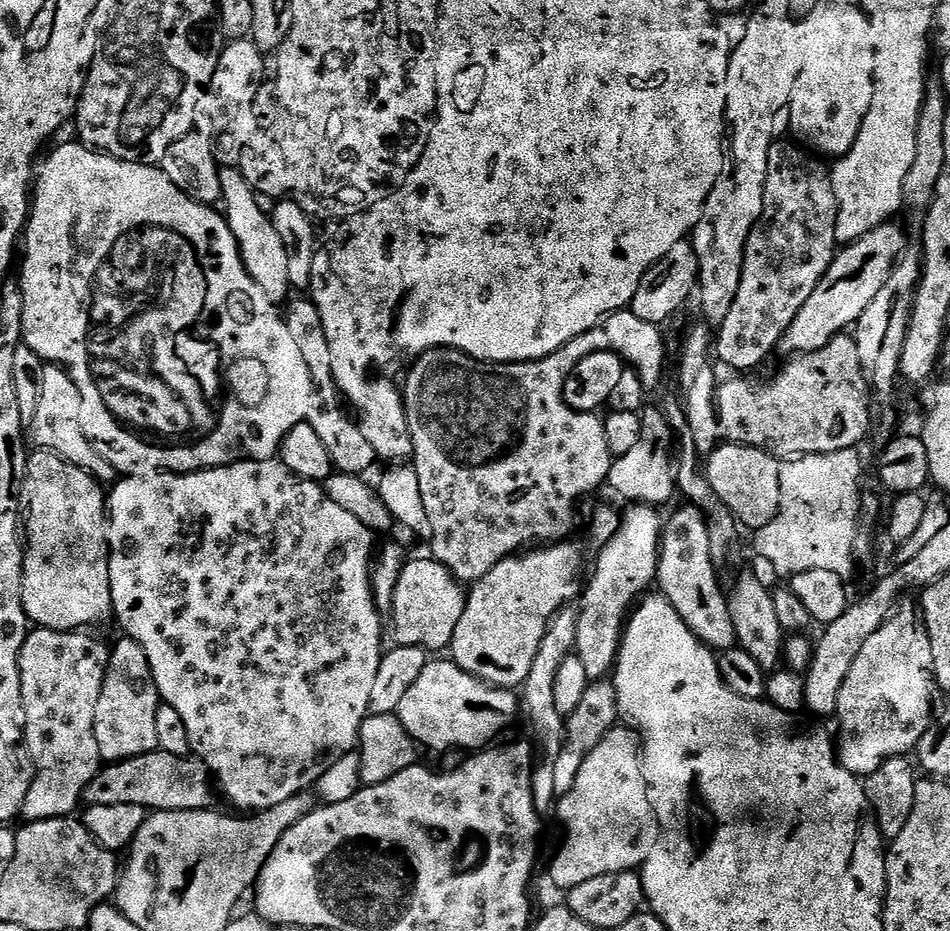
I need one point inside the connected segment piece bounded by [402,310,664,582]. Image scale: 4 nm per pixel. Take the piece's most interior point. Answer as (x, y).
(500, 462)

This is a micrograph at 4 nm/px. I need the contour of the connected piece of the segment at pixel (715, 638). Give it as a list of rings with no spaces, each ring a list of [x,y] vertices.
[[[683,506],[672,517],[667,517],[666,527],[663,529],[663,536],[660,539],[660,561],[657,564],[657,574],[655,583],[660,586],[658,588],[659,595],[665,596],[670,602],[670,606],[674,606],[674,610],[678,610],[678,618],[682,618],[682,622],[686,622],[686,626],[690,626],[690,630],[697,638],[703,642],[707,648],[711,648],[713,652],[719,654],[730,650],[731,648],[737,647],[736,635],[734,634],[734,622],[730,618],[730,606],[728,605],[729,597],[726,595],[726,588],[720,585],[721,573],[714,566],[714,558],[710,554],[710,530],[706,528],[706,522],[704,516],[696,508],[691,506]]]

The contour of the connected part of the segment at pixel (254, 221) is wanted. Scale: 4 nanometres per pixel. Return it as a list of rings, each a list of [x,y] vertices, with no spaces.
[[[227,166],[220,170],[220,195],[223,203],[228,203],[226,219],[234,238],[240,247],[240,257],[244,263],[245,270],[262,286],[262,290],[272,299],[272,303],[280,306],[289,299],[292,283],[290,282],[290,262],[288,251],[282,242],[282,234],[274,230],[272,217],[264,213],[254,202],[255,189],[248,184],[246,178],[240,172],[239,167]]]

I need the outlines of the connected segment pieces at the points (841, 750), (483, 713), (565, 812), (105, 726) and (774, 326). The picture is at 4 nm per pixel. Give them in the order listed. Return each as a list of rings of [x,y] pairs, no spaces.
[[[903,604],[882,626],[878,626],[878,630],[874,630],[874,634],[870,634],[870,638],[866,638],[866,642],[862,642],[862,650],[858,650],[858,658],[854,658],[850,674],[846,674],[846,682],[842,682],[842,688],[838,690],[834,720],[840,723],[840,740],[838,736],[834,747],[840,765],[861,778],[867,778],[891,756],[911,753],[932,721],[934,654],[930,650],[928,631],[918,615],[917,605]]]
[[[432,658],[422,670],[422,674],[418,674],[418,682],[414,682],[410,690],[406,690],[402,698],[402,706],[398,706],[395,715],[400,717],[402,726],[421,749],[472,748],[468,750],[480,750],[495,741],[492,739],[515,718],[516,711],[519,713],[521,708],[521,701],[513,689],[498,688],[495,684],[487,684],[485,680],[480,680],[466,670],[462,670],[457,664],[452,663],[451,659]]]
[[[617,726],[608,731],[590,750],[586,762],[582,762],[582,770],[578,770],[578,778],[574,778],[571,790],[559,797],[560,824],[564,827],[564,841],[552,860],[552,880],[561,890],[578,886],[582,882],[590,882],[590,878],[598,878],[611,872],[631,872],[639,869],[644,859],[660,843],[660,821],[658,813],[652,809],[653,797],[648,790],[644,777],[644,761],[642,745],[635,732],[627,726]]]
[[[120,638],[116,645],[111,645],[108,669],[104,672],[102,690],[94,710],[94,734],[98,738],[101,761],[133,760],[136,756],[157,751],[157,719],[161,703],[160,691],[142,646]]]
[[[777,139],[770,146],[762,214],[758,222],[754,222],[754,230],[750,230],[750,238],[746,242],[738,294],[734,297],[730,314],[727,314],[714,336],[714,356],[719,363],[721,360],[732,368],[758,367],[772,350],[774,352],[777,349],[790,322],[794,322],[798,310],[806,306],[810,294],[814,294],[814,286],[822,282],[826,270],[832,265],[838,251],[836,219],[840,207],[834,194],[829,165],[823,163],[823,159],[817,158],[796,142],[787,144]]]

